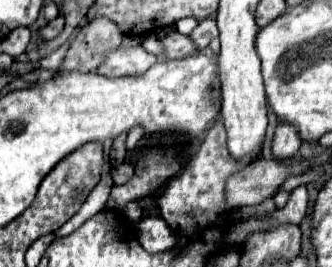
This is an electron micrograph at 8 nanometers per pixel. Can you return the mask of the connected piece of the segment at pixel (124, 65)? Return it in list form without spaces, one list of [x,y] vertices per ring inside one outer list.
[[[142,46],[132,48],[114,48],[104,54],[104,62],[98,66],[102,76],[136,76],[146,72],[158,58],[146,52]]]

